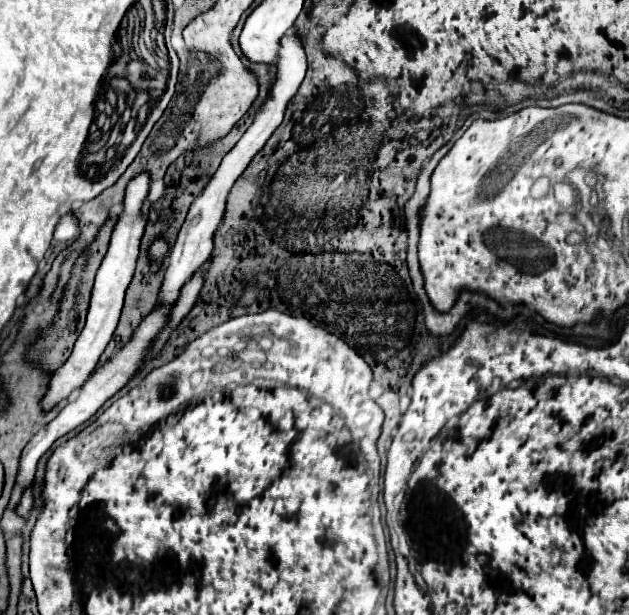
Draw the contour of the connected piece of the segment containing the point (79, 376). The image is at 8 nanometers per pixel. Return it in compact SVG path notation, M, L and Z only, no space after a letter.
M144 173L136 175L126 187L124 213L122 213L122 217L116 223L116 229L114 229L112 239L110 239L110 249L108 249L102 265L100 265L100 269L96 273L86 327L82 329L82 333L80 333L80 337L78 337L78 341L74 345L74 351L68 357L68 361L60 369L56 369L56 373L52 375L50 389L48 389L46 397L42 399L44 409L52 409L58 401L68 399L72 395L72 391L78 389L90 377L90 373L94 371L100 355L104 353L106 345L112 339L112 333L114 333L114 329L118 325L118 317L120 317L120 311L122 311L126 287L128 287L128 283L132 281L132 275L134 275L134 265L136 265L136 259L138 259L140 237L144 233L144 227L146 227L146 221L140 217L140 209L142 209L142 203L146 199L146 195L148 195L148 187L150 187L150 177L144 175Z

